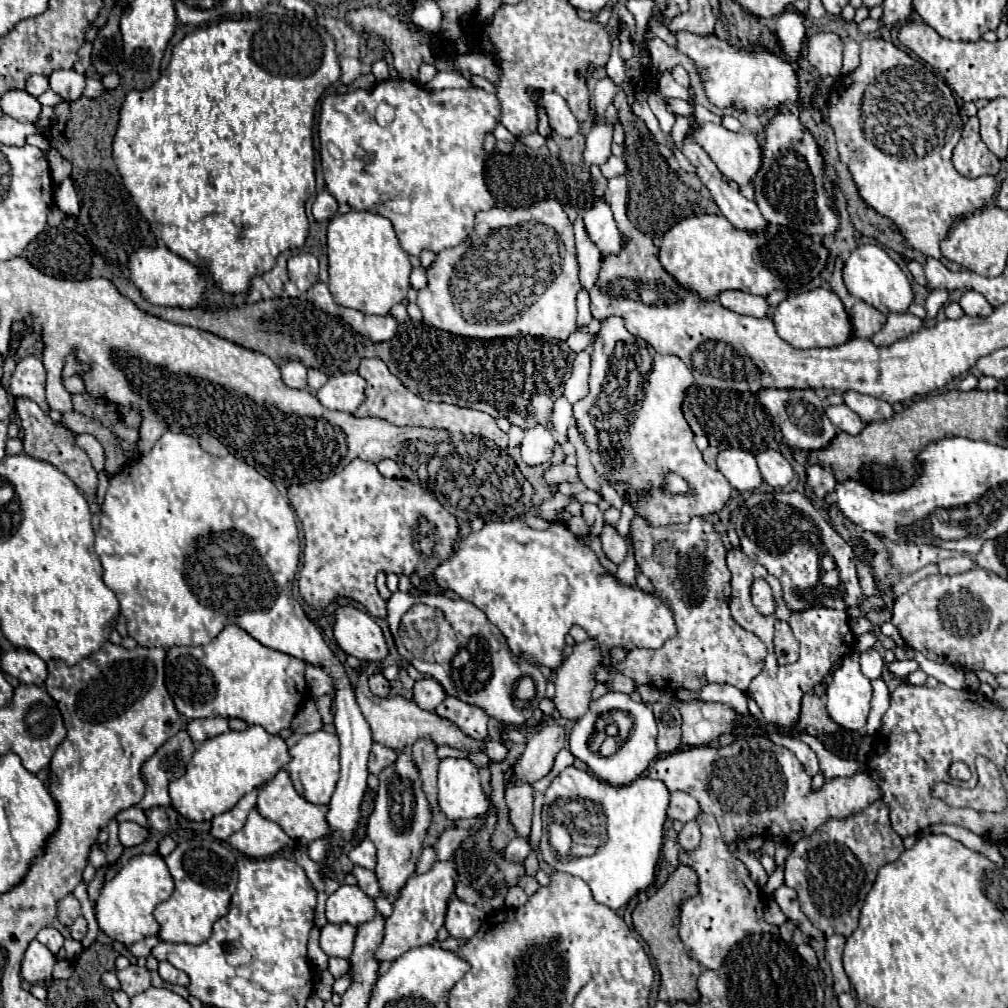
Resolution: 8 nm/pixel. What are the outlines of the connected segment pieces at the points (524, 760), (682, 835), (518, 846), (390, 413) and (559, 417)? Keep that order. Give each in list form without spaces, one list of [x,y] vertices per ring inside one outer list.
[[[549,724],[541,728],[535,736],[527,740],[525,752],[515,762],[515,772],[521,782],[537,782],[547,776],[553,768],[557,752],[565,746],[567,730],[559,724]]]
[[[685,824],[683,830],[679,832],[679,846],[687,852],[695,850],[699,846],[699,830],[697,824]]]
[[[515,838],[515,840],[511,840],[511,842],[507,844],[507,848],[505,848],[505,858],[511,860],[511,862],[519,862],[519,864],[521,864],[531,852],[533,852],[533,848],[531,848],[529,840],[525,840],[525,838]]]
[[[377,358],[361,360],[357,372],[367,380],[367,390],[365,390],[367,400],[357,408],[357,412],[353,412],[355,416],[377,416],[377,418],[389,420],[395,426],[423,426],[423,428],[441,428],[447,432],[475,434],[475,436],[493,440],[503,450],[507,448],[507,434],[497,426],[493,416],[479,410],[461,408],[461,406],[453,406],[445,402],[431,402],[431,400],[423,400],[421,396],[415,396],[401,384],[401,380],[397,380],[397,376],[389,372],[383,360],[377,360]]]
[[[561,396],[555,406],[553,406],[553,416],[551,416],[554,426],[554,437],[556,442],[564,444],[567,439],[567,428],[573,422],[573,414],[571,414],[571,404],[567,402],[565,396]]]

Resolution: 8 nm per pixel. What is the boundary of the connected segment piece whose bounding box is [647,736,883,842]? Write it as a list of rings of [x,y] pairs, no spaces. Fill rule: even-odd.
[[[763,736],[739,738],[725,748],[699,746],[677,750],[655,760],[647,776],[665,782],[669,790],[689,792],[703,812],[717,818],[725,842],[749,840],[753,836],[773,838],[781,834],[785,834],[785,842],[793,842],[795,838],[813,834],[831,816],[851,816],[883,796],[867,772],[827,780],[819,792],[811,792],[811,776],[797,756]]]

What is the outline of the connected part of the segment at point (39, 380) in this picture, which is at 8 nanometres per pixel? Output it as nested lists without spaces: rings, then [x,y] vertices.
[[[27,356],[17,364],[11,376],[11,394],[37,402],[43,412],[49,410],[45,402],[45,368],[39,358]]]

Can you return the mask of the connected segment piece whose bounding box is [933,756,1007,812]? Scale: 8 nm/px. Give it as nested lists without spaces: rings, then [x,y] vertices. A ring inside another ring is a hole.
[[[977,758],[979,782],[975,788],[959,788],[947,782],[937,782],[933,786],[933,796],[941,798],[945,804],[973,806],[979,812],[1003,812],[1007,806],[1007,794],[999,778],[999,770],[987,758]]]

